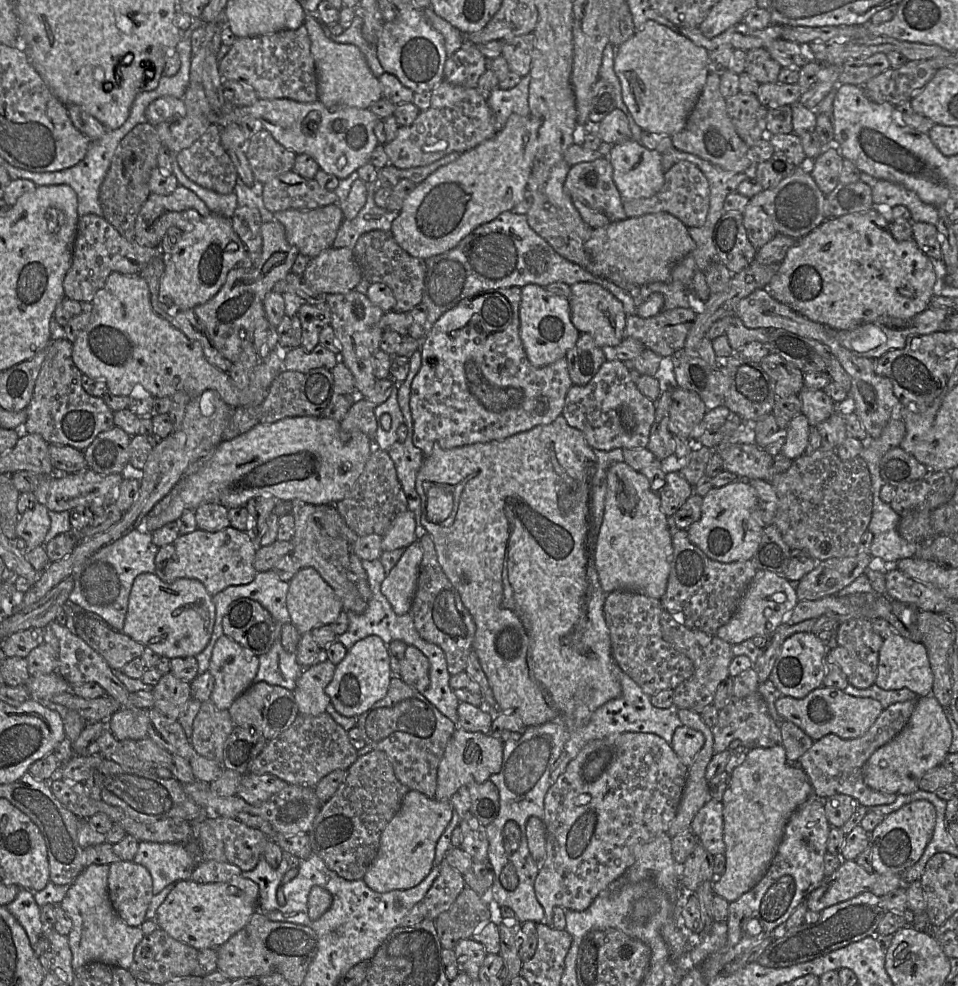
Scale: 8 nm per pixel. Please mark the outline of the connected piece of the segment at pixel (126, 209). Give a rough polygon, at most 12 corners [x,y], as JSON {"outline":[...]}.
{"outline":[[155,126],[119,142],[99,188],[103,218],[135,241],[162,147]]}

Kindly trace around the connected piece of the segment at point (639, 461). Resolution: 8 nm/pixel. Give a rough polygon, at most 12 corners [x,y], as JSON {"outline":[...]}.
{"outline":[[646,447],[622,449],[624,462],[660,494],[665,473]]}

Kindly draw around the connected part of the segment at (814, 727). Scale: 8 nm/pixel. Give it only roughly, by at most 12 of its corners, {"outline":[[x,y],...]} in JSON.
{"outline":[[825,686],[775,707],[814,741],[858,738],[878,700]]}

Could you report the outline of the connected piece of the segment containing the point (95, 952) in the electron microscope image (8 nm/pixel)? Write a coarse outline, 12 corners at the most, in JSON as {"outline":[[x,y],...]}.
{"outline":[[109,865],[87,866],[60,903],[73,970],[128,969],[144,937],[108,894]]}

